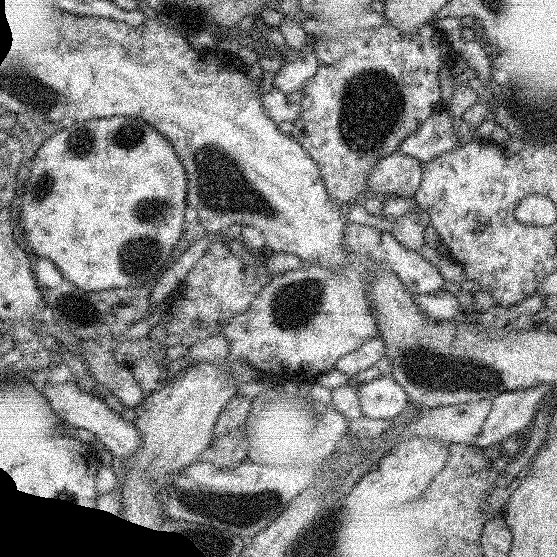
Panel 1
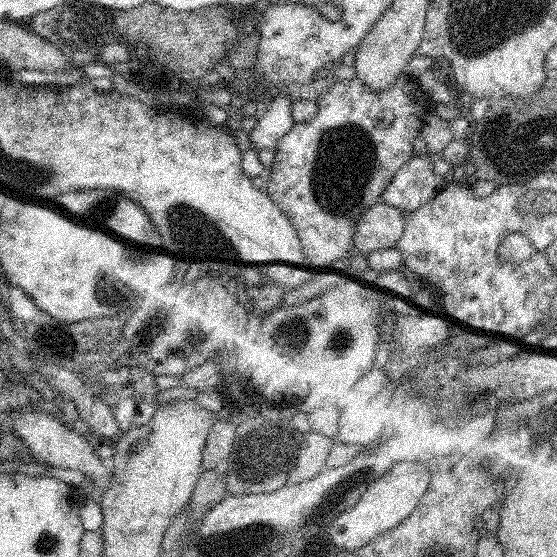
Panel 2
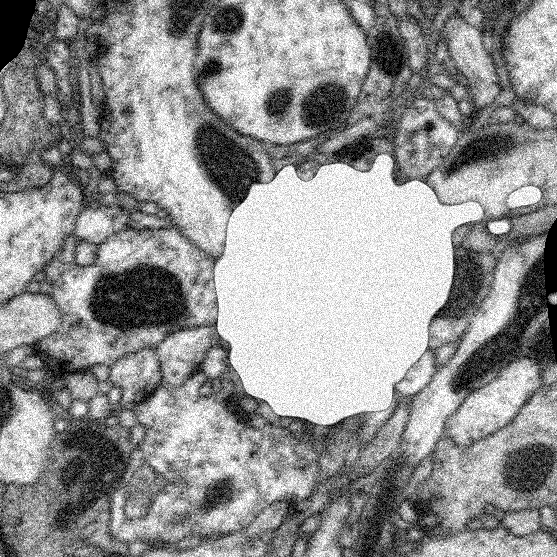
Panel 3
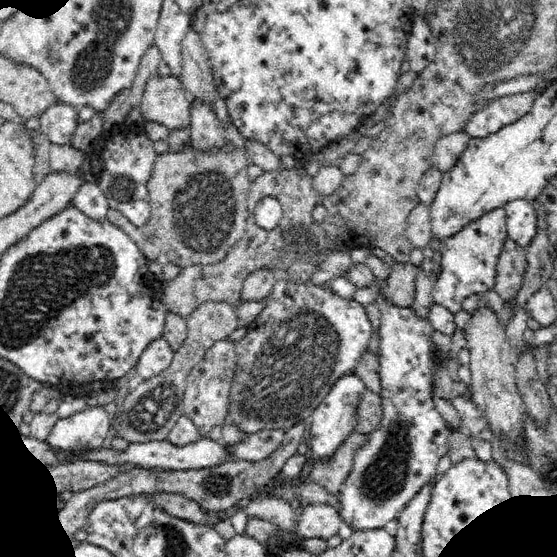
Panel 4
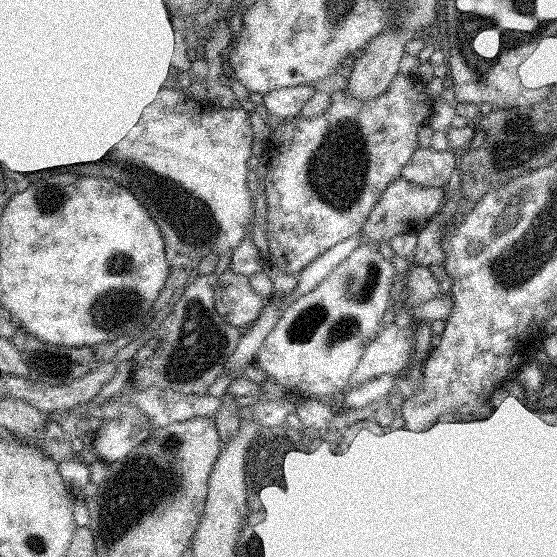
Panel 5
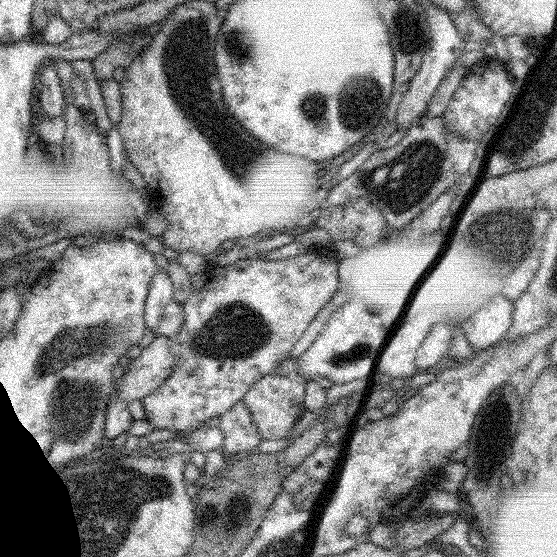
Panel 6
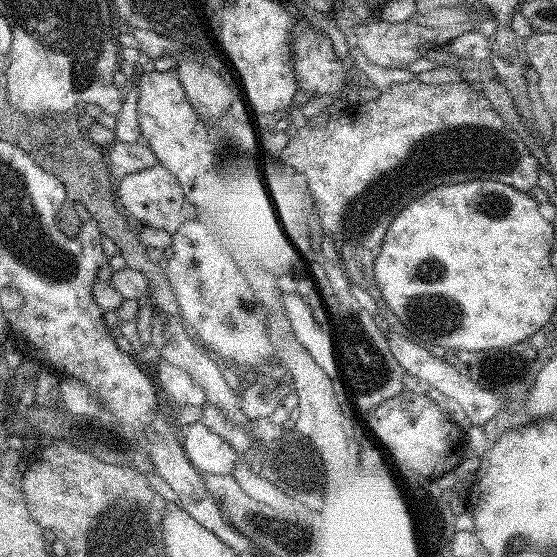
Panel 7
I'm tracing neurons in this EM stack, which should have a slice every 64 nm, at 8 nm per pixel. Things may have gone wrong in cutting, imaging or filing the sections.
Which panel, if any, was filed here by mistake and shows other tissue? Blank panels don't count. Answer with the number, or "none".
4

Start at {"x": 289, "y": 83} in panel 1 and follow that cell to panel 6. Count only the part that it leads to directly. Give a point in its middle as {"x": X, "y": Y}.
{"x": 160, "y": 295}

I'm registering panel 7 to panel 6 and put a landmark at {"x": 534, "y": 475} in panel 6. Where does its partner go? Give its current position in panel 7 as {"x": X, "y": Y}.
{"x": 52, "y": 471}

